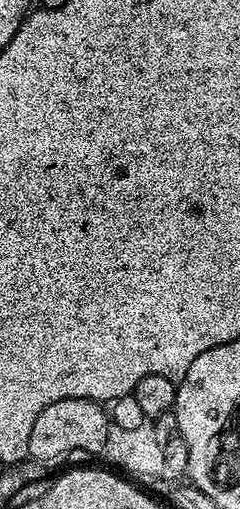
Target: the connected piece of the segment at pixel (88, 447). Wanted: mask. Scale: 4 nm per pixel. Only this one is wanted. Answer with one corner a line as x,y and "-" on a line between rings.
61,399
57,403
49,403
41,415
37,415
37,423
33,423
33,431
29,434
27,456
32,461
52,463
58,457
67,457
70,453
102,454
105,447
109,413
100,402
89,399

